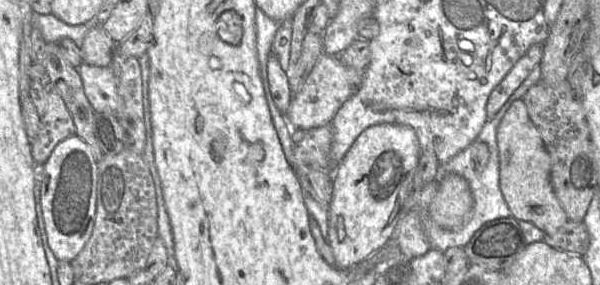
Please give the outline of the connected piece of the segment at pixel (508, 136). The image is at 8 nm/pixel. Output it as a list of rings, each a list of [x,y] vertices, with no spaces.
[[[522,100],[510,103],[498,123],[496,137],[499,186],[513,218],[532,223],[546,237],[553,236],[568,218],[552,188],[550,156]]]

